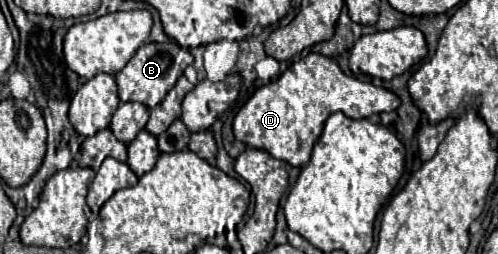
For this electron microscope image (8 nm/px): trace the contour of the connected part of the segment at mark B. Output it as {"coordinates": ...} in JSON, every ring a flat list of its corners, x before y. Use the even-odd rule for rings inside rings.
{"coordinates":[[175,41,167,43,147,43,137,49,137,53,131,57,131,61,115,75,117,87,119,87,119,99,121,101,137,101,143,103,145,107,153,109,159,105,167,91,175,85,175,81,183,75,185,67,193,63,193,57,189,51,185,51,181,45]]}

